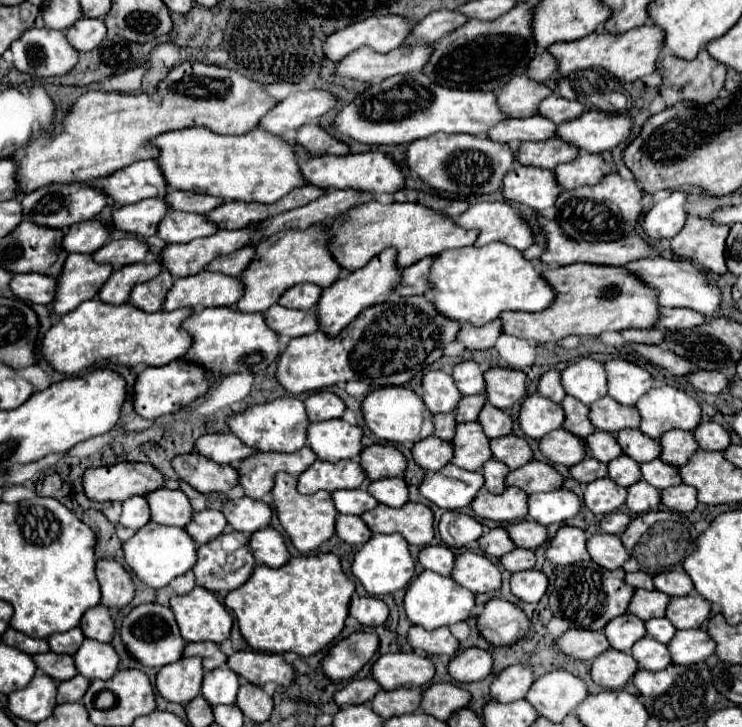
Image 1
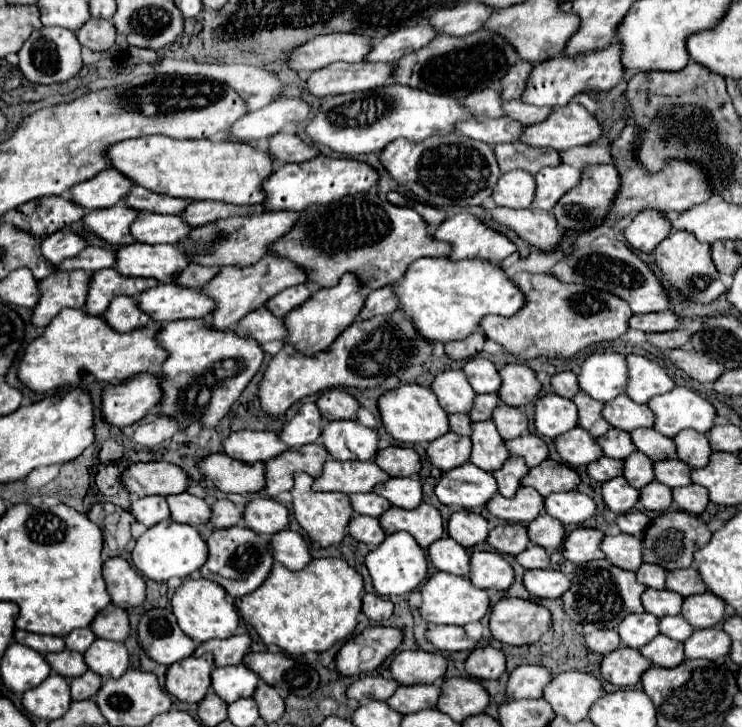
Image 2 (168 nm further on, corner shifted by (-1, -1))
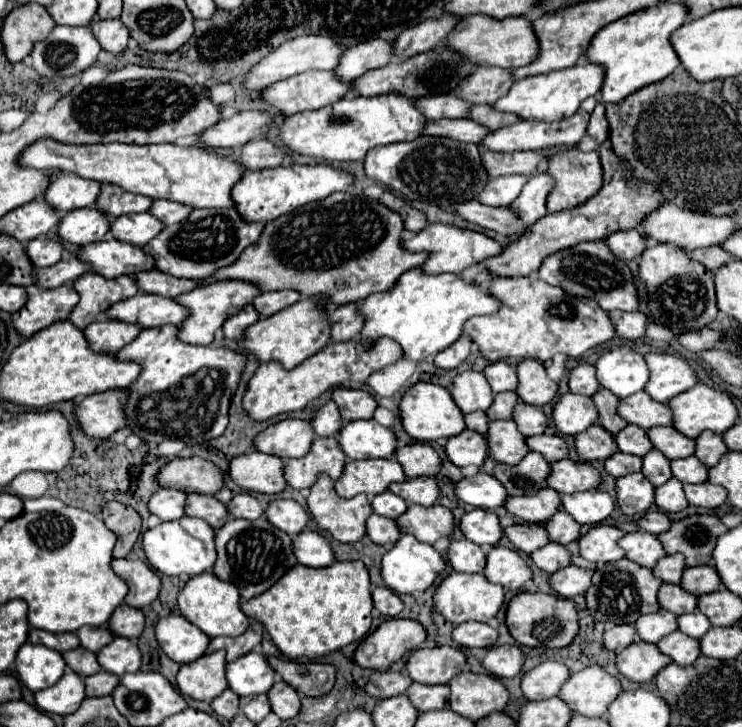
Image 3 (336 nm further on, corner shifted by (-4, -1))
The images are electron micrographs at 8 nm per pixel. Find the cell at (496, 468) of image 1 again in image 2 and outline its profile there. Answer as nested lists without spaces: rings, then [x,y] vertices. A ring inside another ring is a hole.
[[[511,456],[503,464],[503,468],[493,472],[499,484],[499,494],[503,494],[505,498],[513,498],[515,492],[521,488],[521,480],[527,476],[527,472],[529,472],[529,466],[525,464],[525,460],[519,456]]]

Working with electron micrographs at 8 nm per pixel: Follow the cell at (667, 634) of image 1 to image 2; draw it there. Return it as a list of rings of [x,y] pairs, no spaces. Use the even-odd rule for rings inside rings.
[[[665,616],[665,618],[661,618],[659,628],[661,628],[661,634],[665,634],[673,640],[679,640],[679,642],[685,642],[695,630],[683,616]]]

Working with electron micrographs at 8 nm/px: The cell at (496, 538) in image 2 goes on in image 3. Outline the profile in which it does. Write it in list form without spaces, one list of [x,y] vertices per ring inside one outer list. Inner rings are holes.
[[[514,524],[514,526],[506,528],[504,534],[514,544],[514,548],[524,554],[532,554],[534,550],[538,550],[550,542],[546,530],[540,524]]]

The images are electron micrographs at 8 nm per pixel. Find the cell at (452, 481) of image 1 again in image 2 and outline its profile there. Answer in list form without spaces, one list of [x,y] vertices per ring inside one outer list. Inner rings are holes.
[[[471,462],[445,472],[435,486],[435,494],[445,506],[465,510],[473,510],[479,506],[483,508],[495,496],[495,492],[497,480],[493,478],[493,474],[477,468]]]

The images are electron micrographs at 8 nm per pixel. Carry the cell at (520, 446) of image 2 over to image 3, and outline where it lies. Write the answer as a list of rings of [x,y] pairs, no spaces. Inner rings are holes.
[[[540,434],[526,438],[526,446],[532,452],[538,452],[546,458],[546,462],[558,462],[568,456],[568,446],[558,434]]]

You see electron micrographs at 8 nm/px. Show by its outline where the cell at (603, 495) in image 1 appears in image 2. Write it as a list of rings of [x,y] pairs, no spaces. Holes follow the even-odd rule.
[[[617,476],[603,484],[603,500],[609,506],[609,510],[623,514],[639,502],[639,490],[633,488],[623,476]]]

